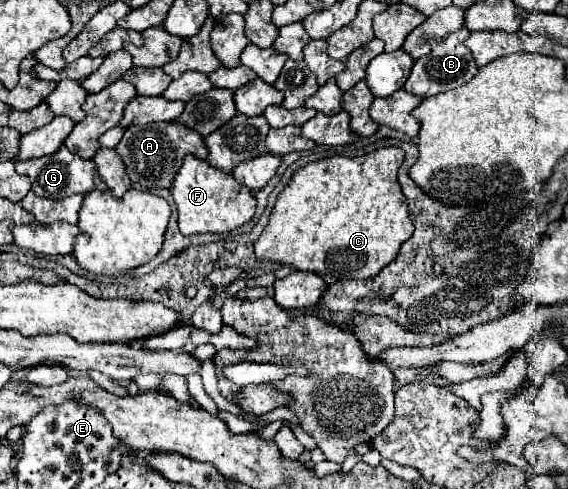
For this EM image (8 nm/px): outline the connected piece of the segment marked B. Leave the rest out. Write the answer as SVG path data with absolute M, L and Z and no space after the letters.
M461 28L453 34L449 34L447 38L443 38L441 42L437 42L431 48L431 54L415 60L415 66L411 68L411 76L405 82L405 90L411 92L411 94L417 92L417 96L421 96L421 98L429 98L429 96L435 96L439 92L453 90L453 88L459 88L459 86L467 84L477 74L477 64L473 60L473 54L463 44L469 34L471 32L467 28Z

